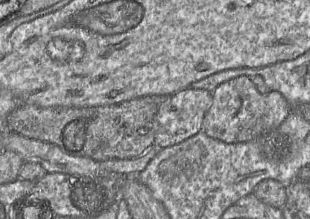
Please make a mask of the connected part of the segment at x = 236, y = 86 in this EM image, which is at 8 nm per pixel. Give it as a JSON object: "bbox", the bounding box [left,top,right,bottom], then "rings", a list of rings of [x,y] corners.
{"bbox":[203,76,291,143],"rings":[[[248,76],[221,83],[212,93],[212,103],[203,120],[203,131],[226,143],[249,142],[276,130],[291,112],[290,103],[278,91],[261,94]]]}

